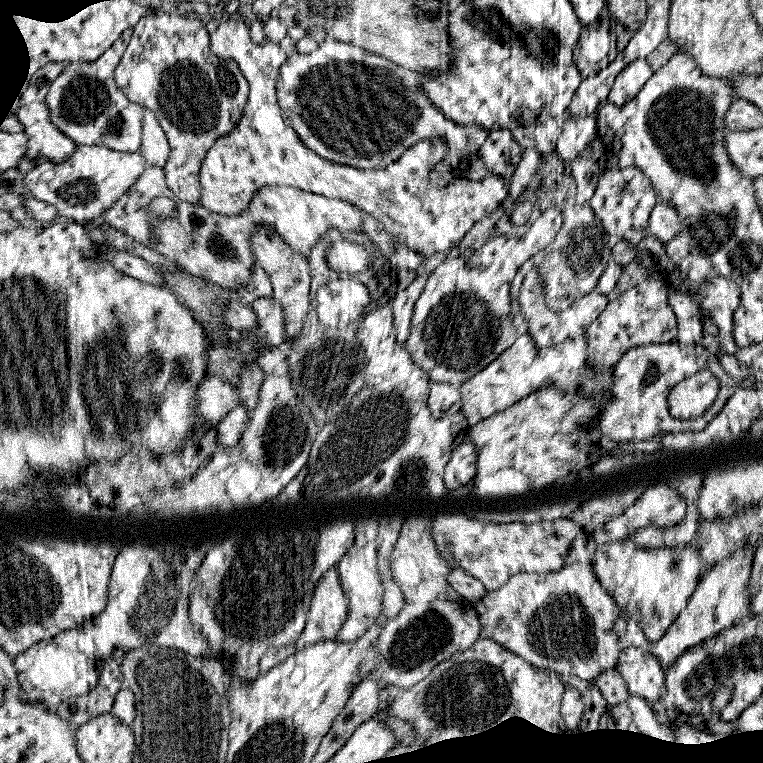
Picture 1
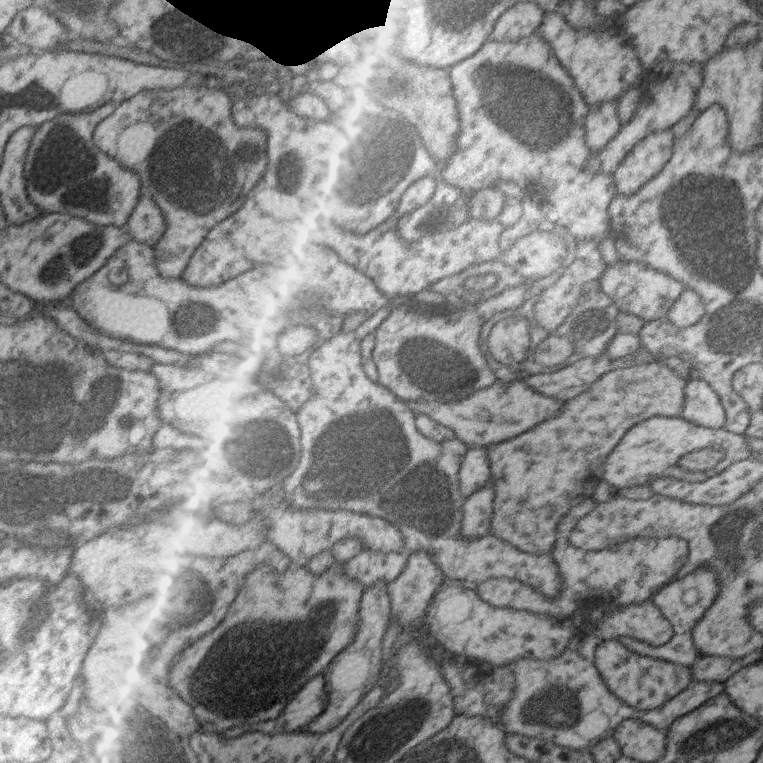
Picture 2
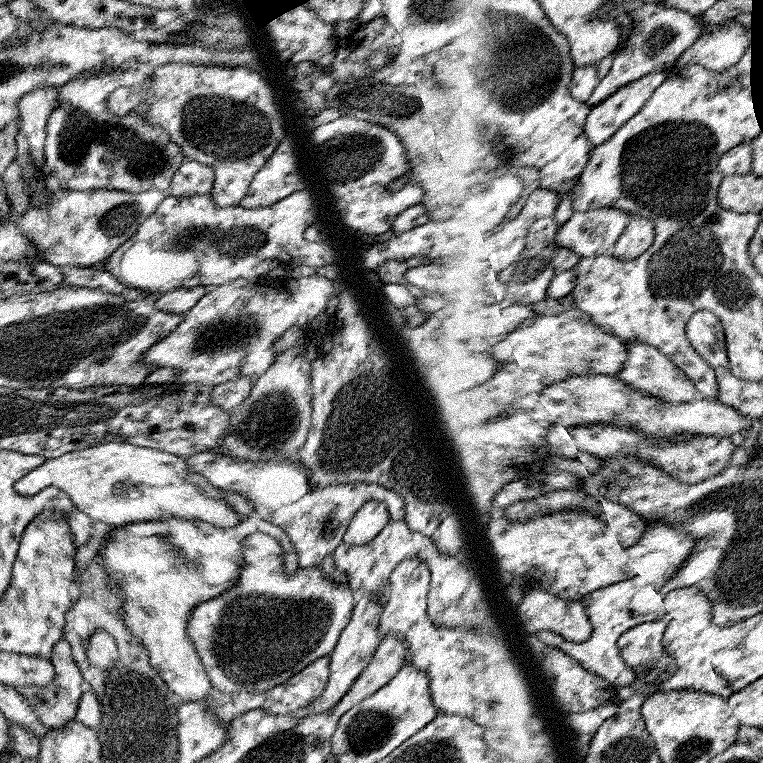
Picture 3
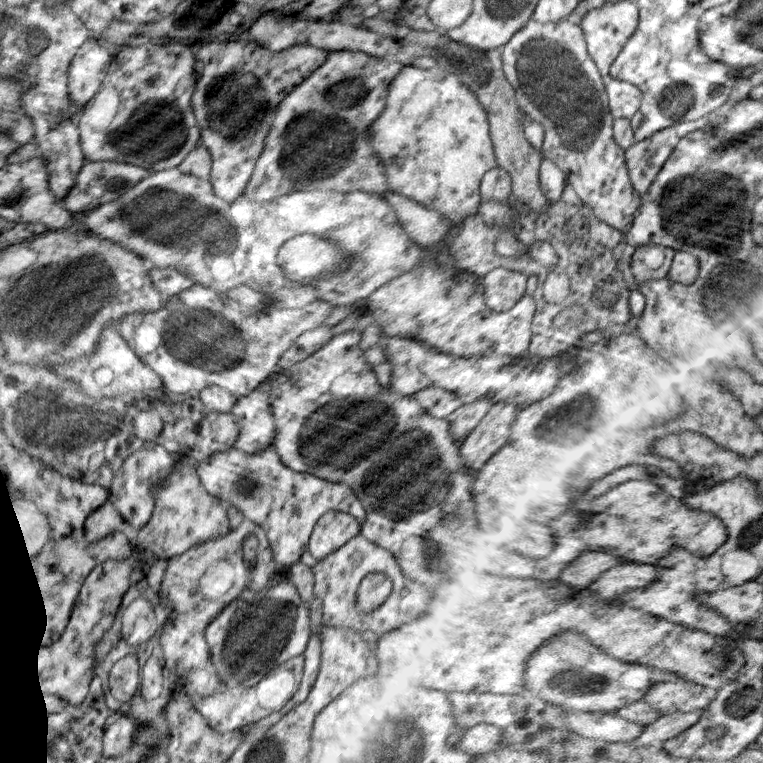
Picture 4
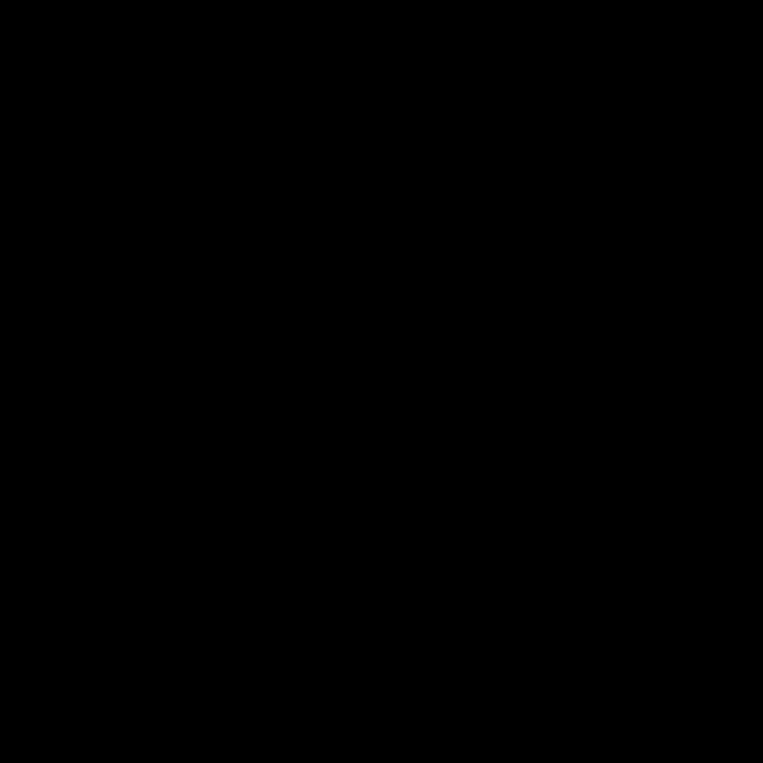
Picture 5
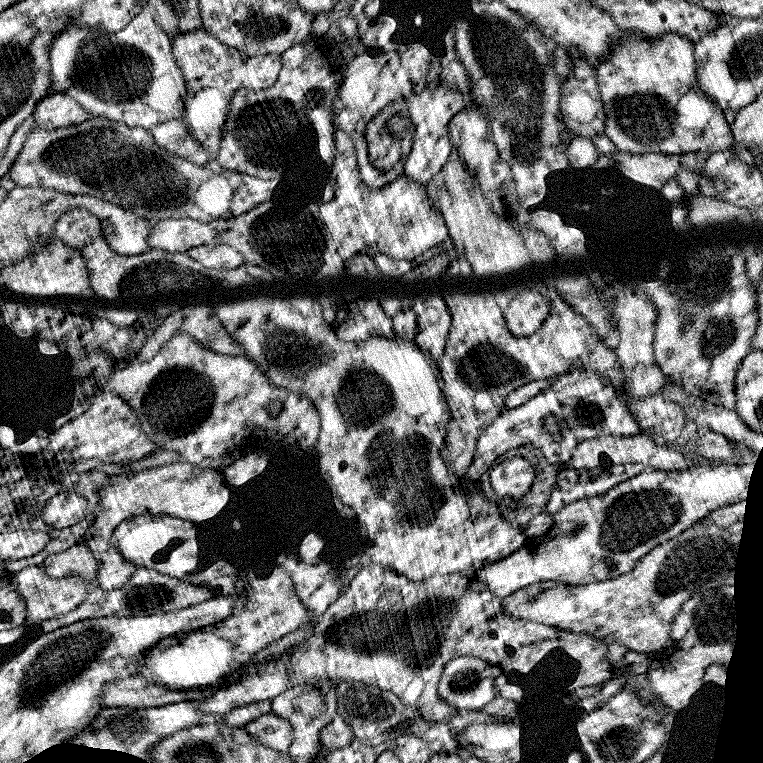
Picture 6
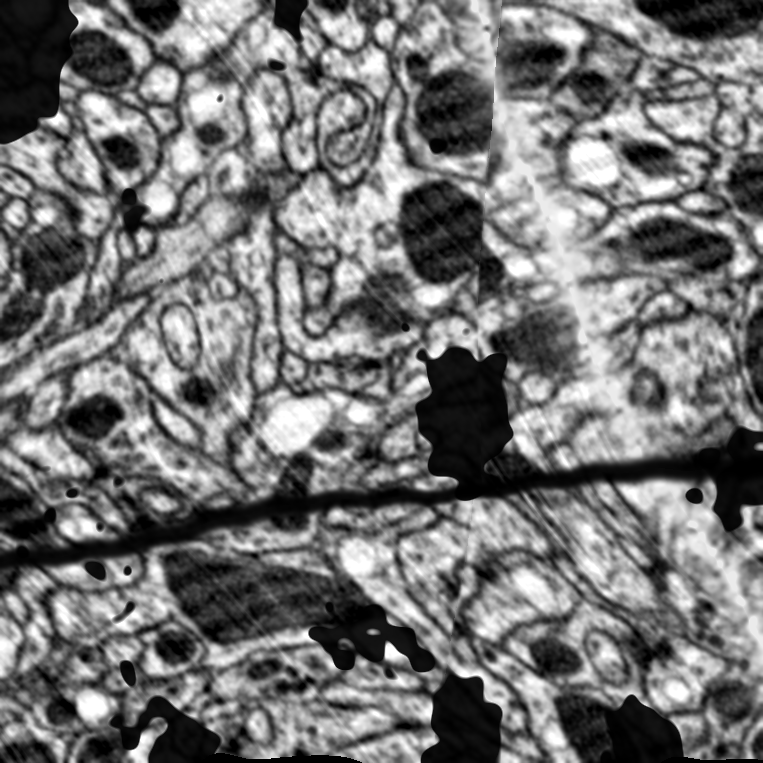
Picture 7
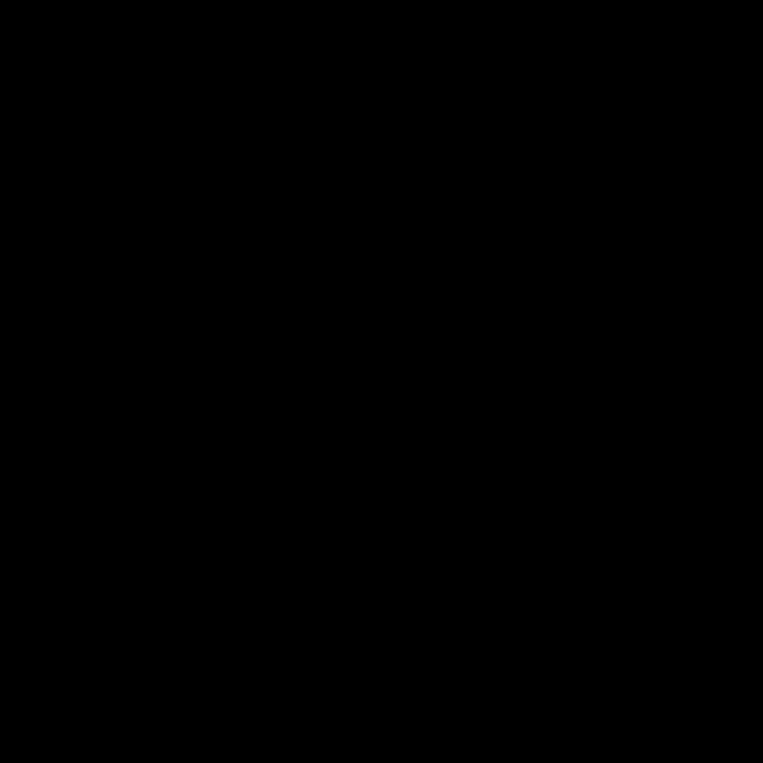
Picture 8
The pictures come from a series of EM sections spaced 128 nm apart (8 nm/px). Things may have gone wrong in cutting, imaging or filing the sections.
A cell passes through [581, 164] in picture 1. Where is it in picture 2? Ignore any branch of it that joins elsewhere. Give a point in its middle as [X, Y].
[557, 301]

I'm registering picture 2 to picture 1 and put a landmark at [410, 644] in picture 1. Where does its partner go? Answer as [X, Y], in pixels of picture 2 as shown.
[388, 729]

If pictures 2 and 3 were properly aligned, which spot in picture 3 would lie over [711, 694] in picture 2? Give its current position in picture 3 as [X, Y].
[626, 709]

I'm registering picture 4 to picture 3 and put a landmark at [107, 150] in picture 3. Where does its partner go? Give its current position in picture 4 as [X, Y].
[132, 127]

